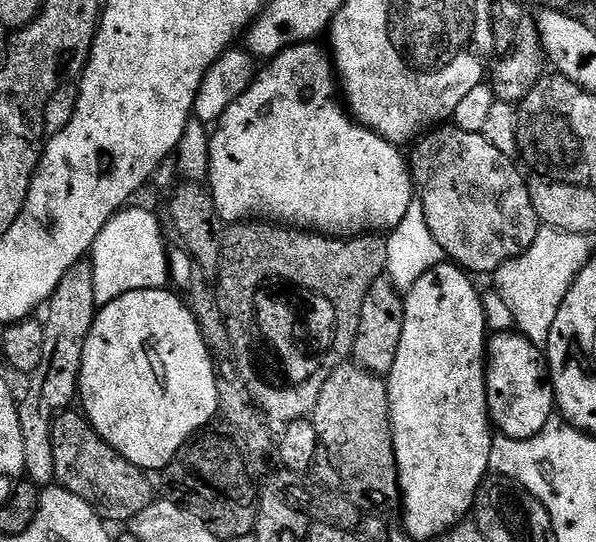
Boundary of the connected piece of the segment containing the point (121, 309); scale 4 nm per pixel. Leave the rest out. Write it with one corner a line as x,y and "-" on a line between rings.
158,287
126,293
97,310
94,325
86,337
78,388
79,402
84,402
83,414
126,461
138,465
145,473
163,472
185,443
203,432
212,418
217,418
218,372
212,368
212,362
214,356
179,295

